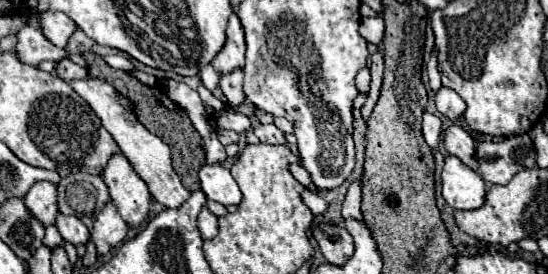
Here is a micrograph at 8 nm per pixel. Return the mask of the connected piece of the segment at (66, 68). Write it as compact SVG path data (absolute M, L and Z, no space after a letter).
M63 58L57 64L57 76L63 80L75 80L75 78L87 78L87 70L75 62L71 62L69 58Z

